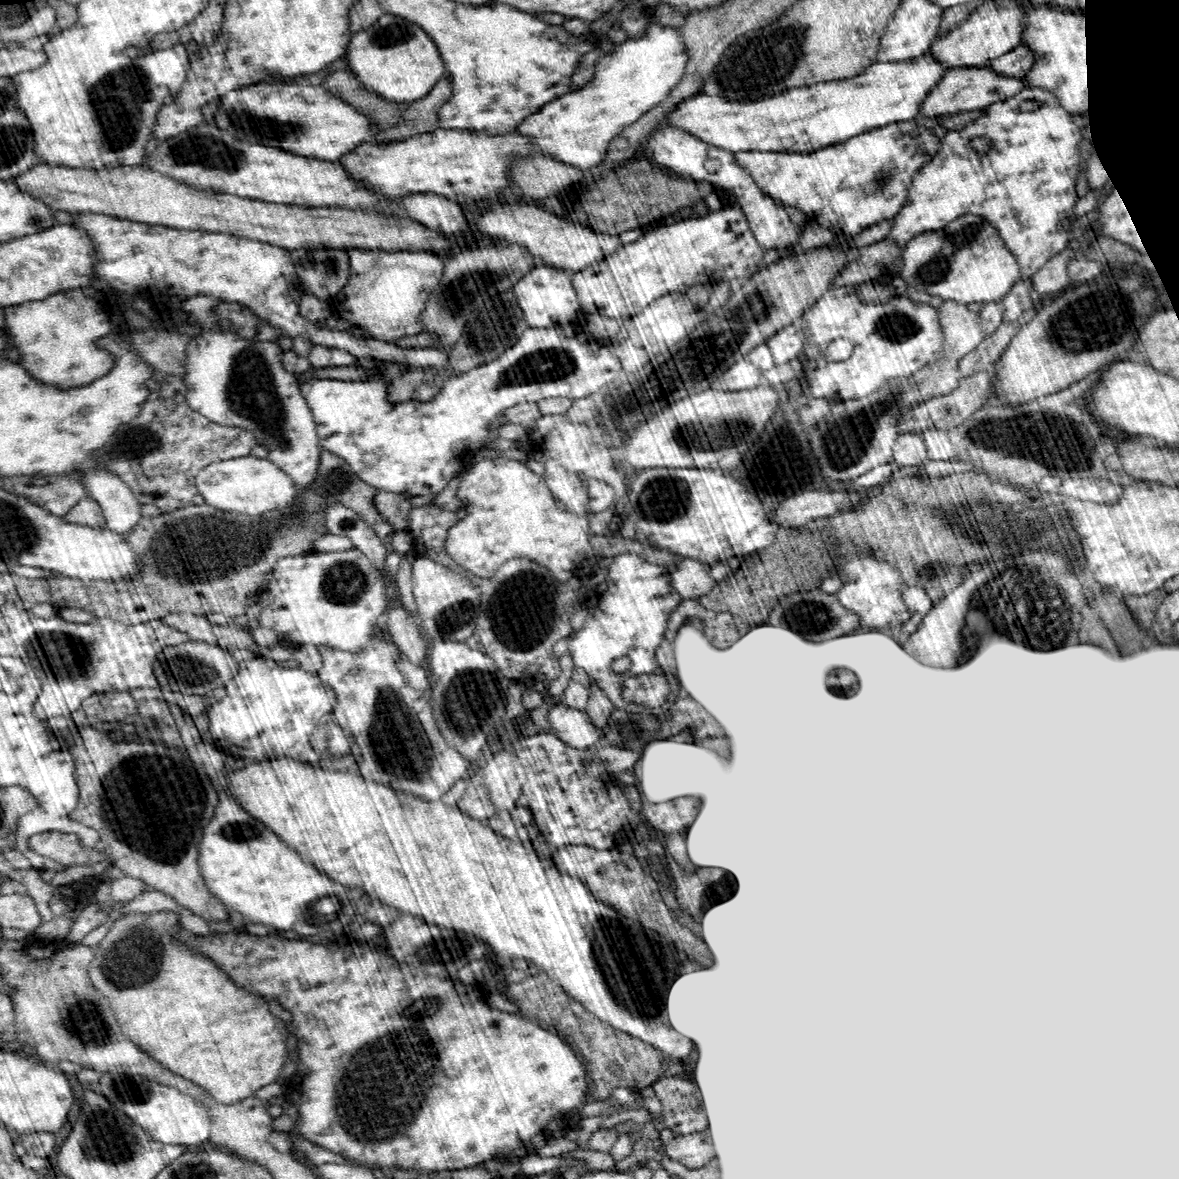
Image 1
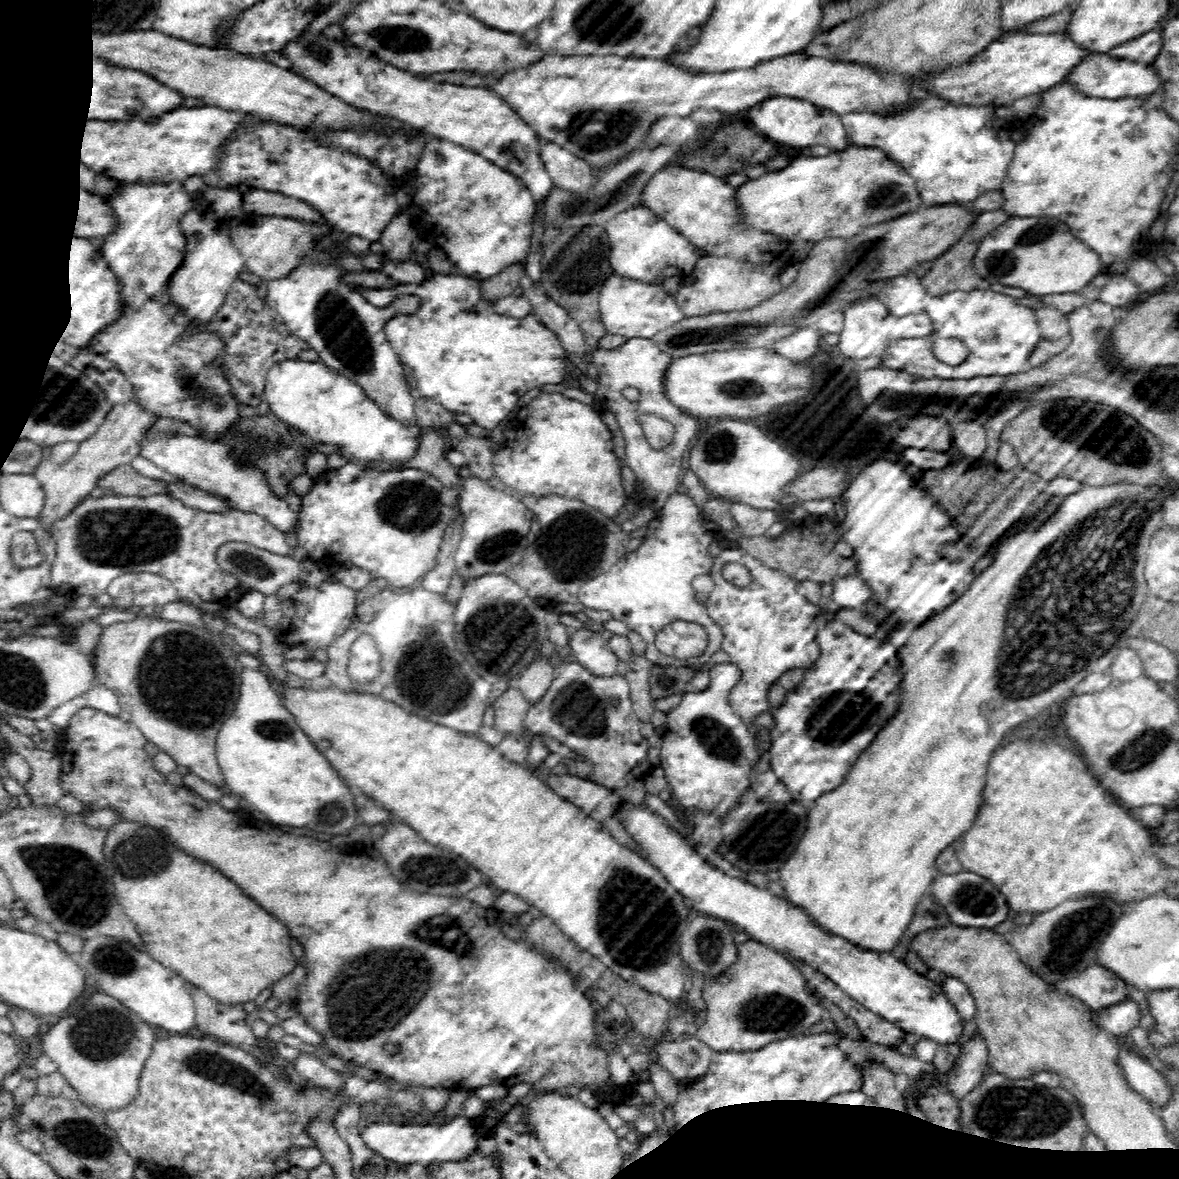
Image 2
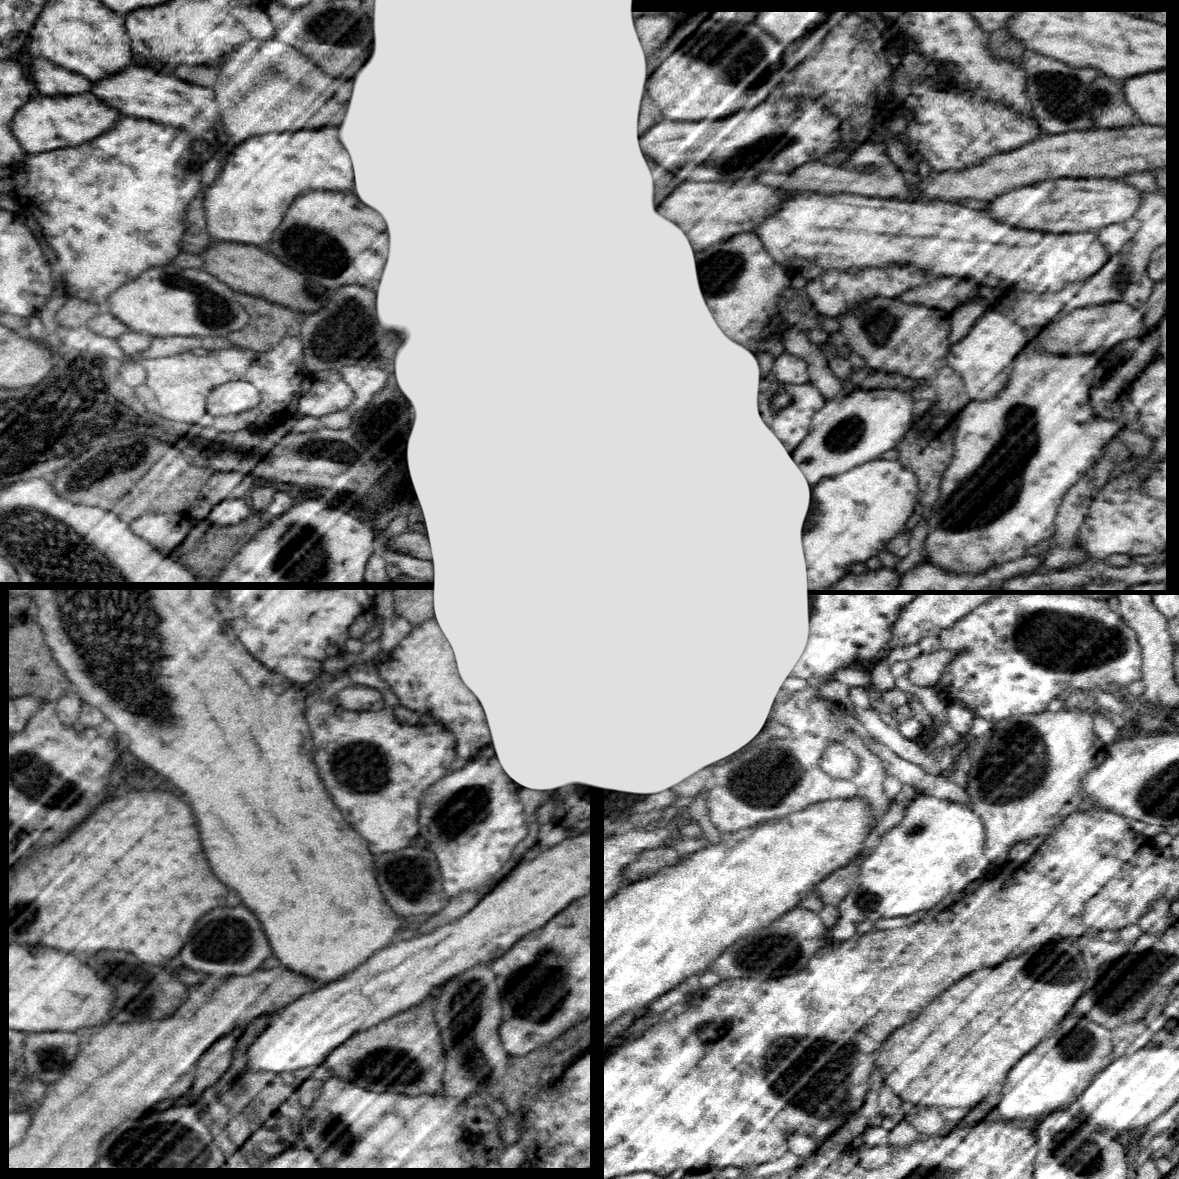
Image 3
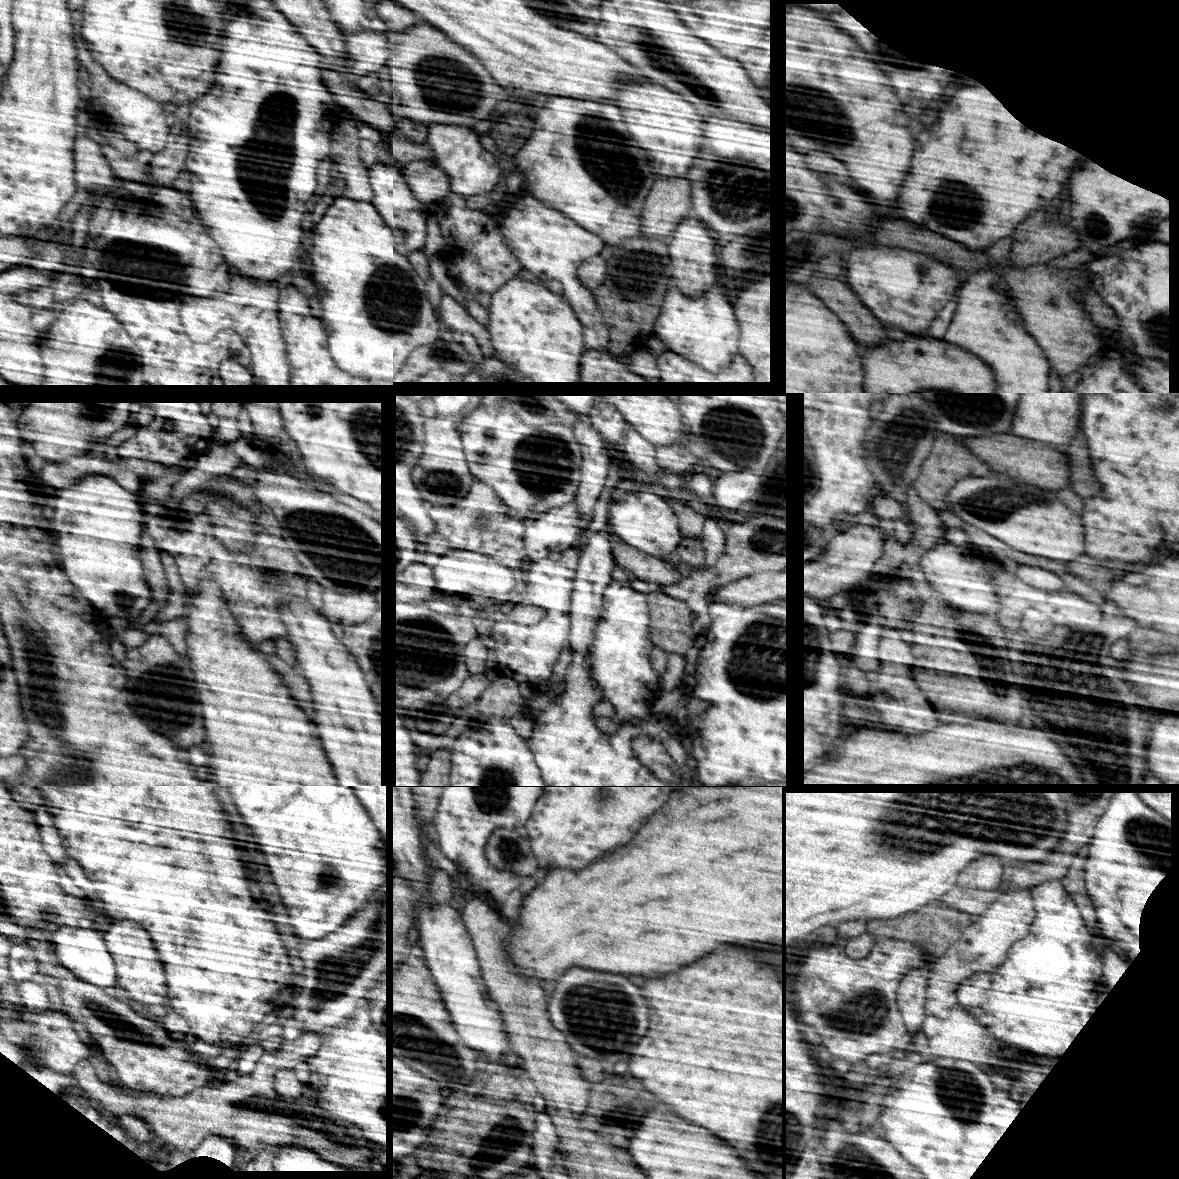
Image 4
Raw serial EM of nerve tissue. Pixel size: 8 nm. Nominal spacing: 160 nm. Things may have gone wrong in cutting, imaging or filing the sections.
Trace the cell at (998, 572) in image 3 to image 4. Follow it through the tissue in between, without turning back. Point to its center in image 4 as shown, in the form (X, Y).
(249, 309)

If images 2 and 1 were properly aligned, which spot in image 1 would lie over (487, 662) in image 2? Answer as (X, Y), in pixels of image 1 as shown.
(454, 738)

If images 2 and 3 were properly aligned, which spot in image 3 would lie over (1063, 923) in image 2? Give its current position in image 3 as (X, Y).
(120, 962)

